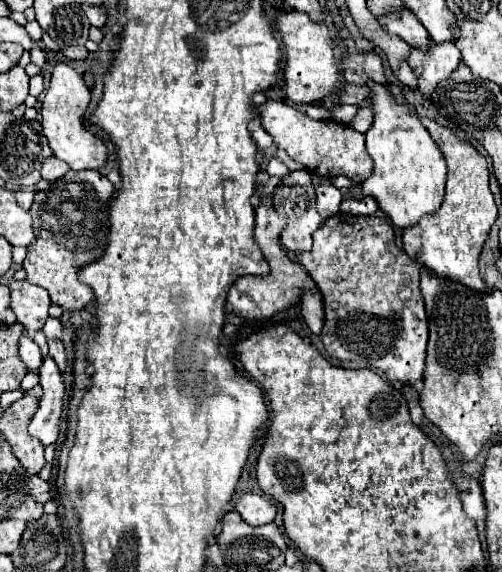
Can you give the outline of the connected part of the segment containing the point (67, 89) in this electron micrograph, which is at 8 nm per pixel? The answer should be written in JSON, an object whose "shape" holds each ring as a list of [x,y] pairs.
{"shape":[[[65,63],[55,65],[49,89],[43,93],[43,99],[41,99],[41,115],[43,115],[41,125],[49,141],[49,147],[53,149],[53,155],[65,161],[73,171],[101,169],[107,163],[107,147],[91,131],[91,125],[85,119],[89,101],[91,101],[91,91],[85,85],[83,77]]]}

